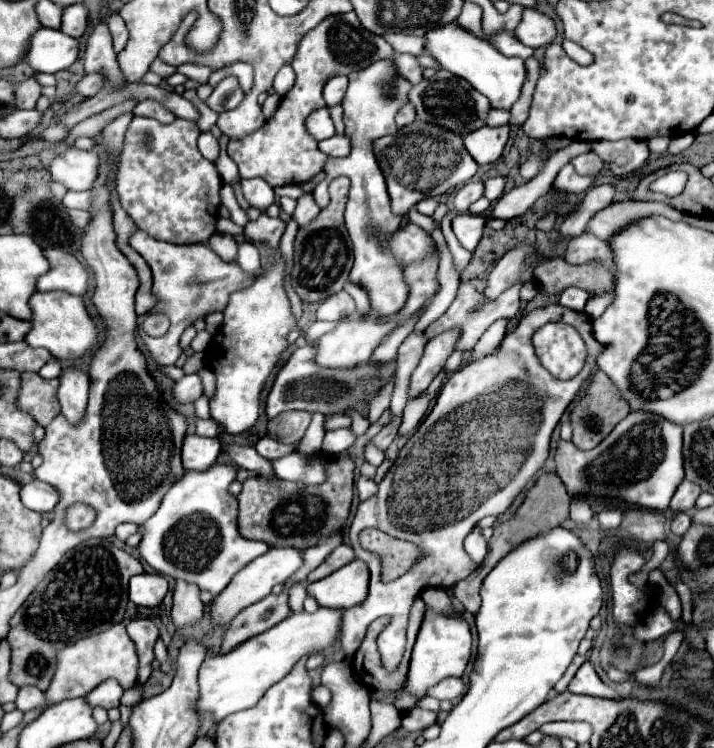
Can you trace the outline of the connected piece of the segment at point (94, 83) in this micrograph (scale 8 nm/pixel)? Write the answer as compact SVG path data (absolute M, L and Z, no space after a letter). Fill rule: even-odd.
M84 76L84 78L78 82L76 90L78 90L80 96L90 98L90 96L94 96L102 86L104 86L104 78L102 78L102 76Z

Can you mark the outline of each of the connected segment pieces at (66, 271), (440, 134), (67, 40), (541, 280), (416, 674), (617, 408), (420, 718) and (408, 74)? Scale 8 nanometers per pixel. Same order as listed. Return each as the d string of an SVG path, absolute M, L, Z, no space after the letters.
M46 248L44 254L50 260L52 268L48 274L40 276L38 280L40 292L62 290L78 296L84 296L88 292L90 270L86 264L82 264L74 254L64 252L60 248Z
M420 120L400 128L392 136L376 140L374 154L386 178L388 194L392 200L392 212L400 218L406 216L408 210L416 206L420 200L442 196L448 190L462 186L476 174L478 168L478 164L466 152L462 138L458 134Z
M40 28L32 36L32 42L24 60L36 72L56 74L60 70L68 70L76 62L78 52L80 52L78 38L62 34L62 30Z
M550 258L548 262L540 264L534 270L536 282L548 292L548 294L560 294L568 286L578 286L586 292L602 294L612 286L612 274L604 270L598 262L574 266L564 262L562 258Z
M426 608L426 616L420 628L420 634L416 638L410 666L408 666L408 678L404 682L404 690L412 694L418 700L422 700L428 692L428 688L436 686L444 678L462 678L468 662L472 658L472 638L468 622L456 614L456 616L442 616Z
M596 372L590 386L588 386L586 396L570 412L570 424L574 428L574 436L572 436L574 446L580 448L580 450L594 448L596 444L600 444L612 432L612 428L628 412L630 412L628 402L624 402L624 398L620 398L620 390L616 390L616 386L612 386L612 380L604 372Z
M414 708L414 710L410 710L402 718L402 728L412 730L412 732L418 732L418 730L424 730L424 728L436 724L436 720L438 720L438 714L436 712L422 710L422 708Z
M396 54L394 64L396 64L396 72L400 76L404 76L408 82L418 84L422 80L422 66L418 64L416 56L412 56L412 54Z

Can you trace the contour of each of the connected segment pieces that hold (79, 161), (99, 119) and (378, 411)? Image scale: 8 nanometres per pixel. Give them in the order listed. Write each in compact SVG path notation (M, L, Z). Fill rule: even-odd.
M66 148L52 160L50 174L54 182L62 182L70 190L90 190L96 184L96 174L100 174L100 156L92 150Z
M127 100L120 105L112 106L99 114L85 119L71 129L68 138L72 138L75 141L79 136L90 138L98 136L106 125L119 115L132 111L137 103L136 100Z
M392 378L390 382L387 382L369 403L367 419L370 424L375 423L383 412L389 408L394 382L395 378Z

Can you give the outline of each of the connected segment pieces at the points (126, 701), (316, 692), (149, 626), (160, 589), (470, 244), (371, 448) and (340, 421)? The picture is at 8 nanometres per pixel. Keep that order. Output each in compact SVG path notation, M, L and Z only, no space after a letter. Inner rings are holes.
M132 687L128 690L125 690L122 698L121 705L123 706L134 706L142 700L143 688Z
M316 686L316 688L312 690L312 700L314 700L316 706L320 706L320 708L324 708L324 706L330 702L330 698L332 698L332 694L330 694L330 690L328 690L326 686Z
M136 618L126 626L130 638L136 644L138 658L140 658L140 672L138 672L138 682L146 684L146 680L152 674L152 660L154 660L154 644L158 640L158 628L150 618Z
M138 574L130 578L130 600L136 606L158 608L168 592L168 582L162 574Z
M468 212L466 214L454 214L452 230L454 230L456 238L460 240L460 244L468 252L474 252L474 248L478 246L480 238L482 238L484 222L486 222L486 216L476 216L476 214L468 214Z
M368 442L368 446L366 446L366 460L370 464L374 464L374 466L380 466L382 460L384 460L384 452L380 448L376 448L372 442Z
M334 414L324 418L324 430L336 430L336 428L348 428L350 420L346 414Z

